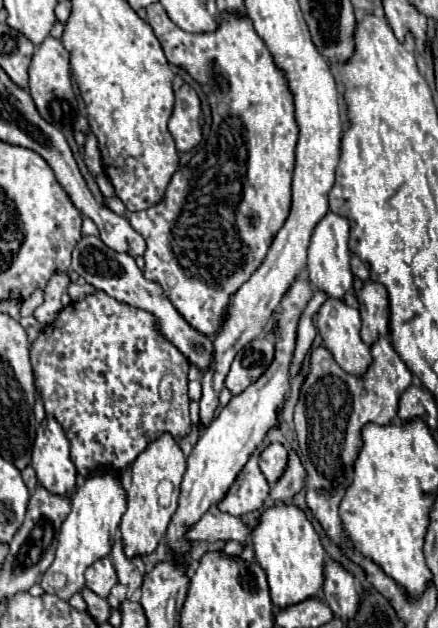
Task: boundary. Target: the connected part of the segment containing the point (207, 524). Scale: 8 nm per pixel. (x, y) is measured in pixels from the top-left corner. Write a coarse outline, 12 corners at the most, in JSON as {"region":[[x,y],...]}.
{"region":[[212,505],[188,527],[190,541],[248,545],[250,529]]}

